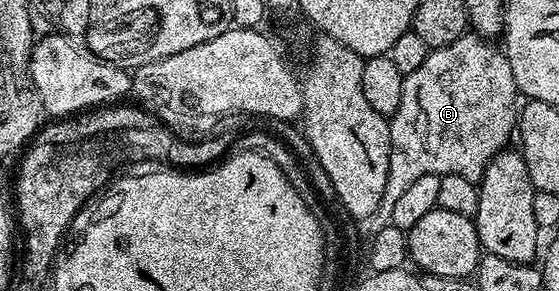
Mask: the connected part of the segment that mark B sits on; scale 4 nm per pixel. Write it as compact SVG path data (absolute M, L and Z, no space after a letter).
M465 32L458 38L452 39L450 44L438 46L429 49L426 60L422 60L422 64L415 72L404 75L404 83L402 84L402 104L398 104L395 114L390 118L390 168L386 176L386 192L382 192L382 204L378 204L378 208L368 218L359 219L358 226L365 236L371 236L382 232L382 228L392 225L392 213L394 212L394 203L402 197L402 192L406 192L406 188L410 188L410 184L414 184L414 180L418 180L418 176L426 176L427 174L453 174L454 176L466 176L466 180L479 183L480 177L486 172L486 168L490 164L490 160L494 160L494 156L498 156L509 145L508 142L513 141L514 135L518 130L518 91L514 84L514 72L510 72L510 64L508 57L504 54L503 49L499 45L493 44L489 39L480 37L475 32Z

